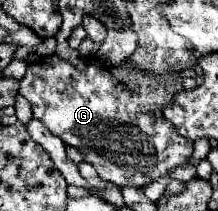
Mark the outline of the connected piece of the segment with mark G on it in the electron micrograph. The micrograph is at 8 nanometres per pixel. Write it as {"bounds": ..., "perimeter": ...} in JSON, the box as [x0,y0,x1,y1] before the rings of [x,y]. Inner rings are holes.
{"bounds":[18,53,194,188],"perimeter":[[[55,53],[46,56],[46,58],[42,58],[40,62],[36,62],[34,66],[30,66],[30,68],[26,70],[24,78],[20,80],[20,90],[18,90],[18,92],[32,104],[32,114],[34,114],[34,116],[36,116],[36,118],[38,118],[38,120],[40,120],[40,122],[42,122],[54,136],[62,138],[68,146],[76,146],[76,148],[84,154],[86,162],[90,162],[90,164],[98,170],[98,176],[100,176],[102,180],[112,182],[112,184],[116,184],[116,186],[136,186],[136,188],[144,188],[146,184],[150,184],[150,182],[154,182],[156,178],[164,176],[168,170],[172,170],[172,168],[184,164],[184,162],[192,156],[194,142],[190,142],[188,138],[182,138],[182,136],[174,130],[174,126],[170,126],[170,122],[166,122],[166,120],[162,118],[162,102],[170,102],[170,94],[176,94],[176,92],[182,88],[182,80],[162,84],[162,82],[158,82],[158,76],[152,74],[152,72],[126,70],[126,68],[122,68],[122,66],[106,66],[106,64],[102,64],[102,62],[98,64],[96,58],[88,58],[86,62],[88,62],[88,68],[86,68],[84,72],[80,72],[80,70],[76,70],[70,62],[58,58]]]}

